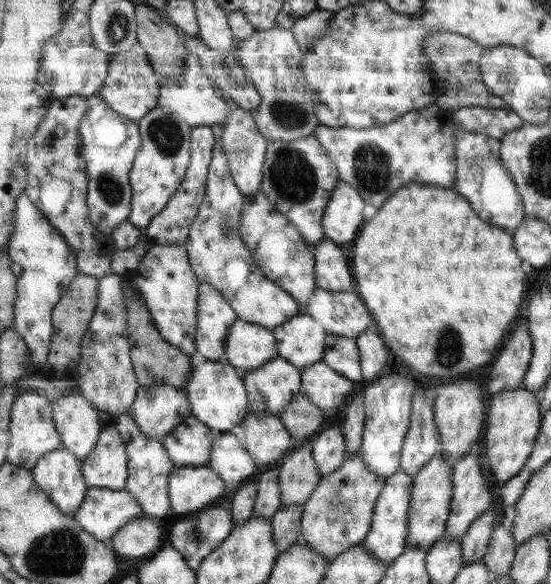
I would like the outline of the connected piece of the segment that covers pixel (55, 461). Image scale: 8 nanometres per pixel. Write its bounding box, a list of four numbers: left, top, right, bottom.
[31,446,87,515]

